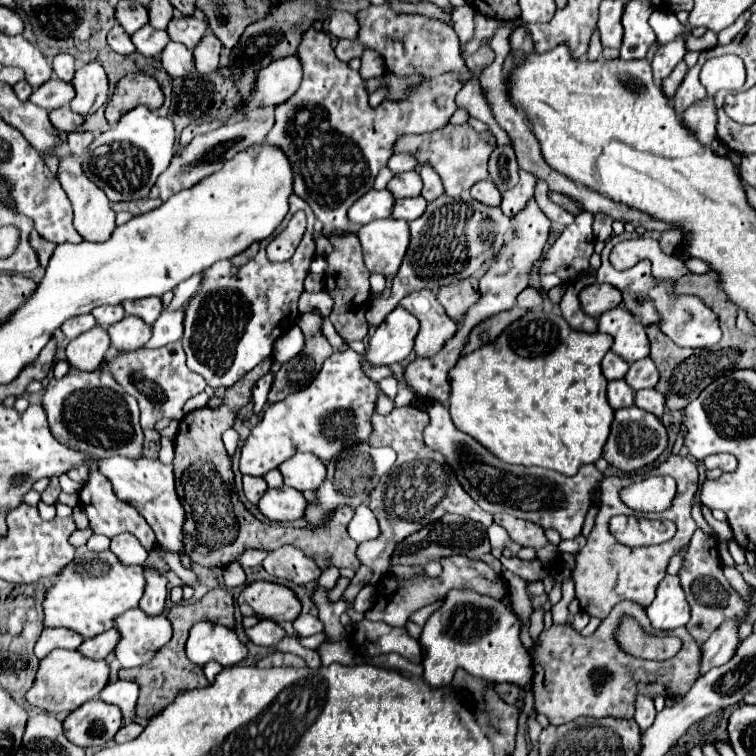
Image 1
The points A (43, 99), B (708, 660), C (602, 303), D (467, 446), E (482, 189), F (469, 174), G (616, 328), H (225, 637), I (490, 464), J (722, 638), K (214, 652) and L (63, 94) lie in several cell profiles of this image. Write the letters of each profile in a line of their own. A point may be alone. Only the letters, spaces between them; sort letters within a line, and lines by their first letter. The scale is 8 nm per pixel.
A L
B J
C
D I
E
F
G
H K

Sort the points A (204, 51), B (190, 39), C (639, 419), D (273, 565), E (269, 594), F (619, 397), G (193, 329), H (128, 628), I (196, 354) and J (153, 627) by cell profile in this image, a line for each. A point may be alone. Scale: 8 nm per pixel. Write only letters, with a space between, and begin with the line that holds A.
A
B
C
D
E
F
G I
H J

